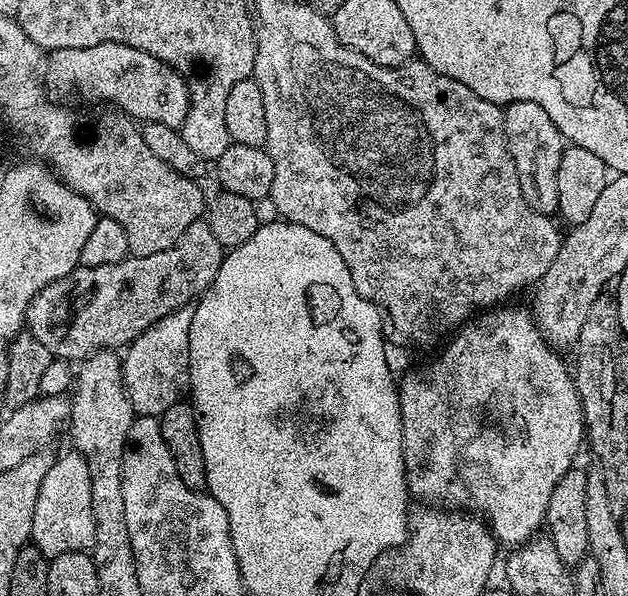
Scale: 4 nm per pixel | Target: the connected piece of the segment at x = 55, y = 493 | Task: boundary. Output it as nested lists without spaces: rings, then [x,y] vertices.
[[[69,452],[53,461],[50,472],[46,472],[46,480],[42,480],[42,488],[38,488],[30,542],[51,560],[66,552],[91,551],[95,539],[90,468],[83,456]]]

